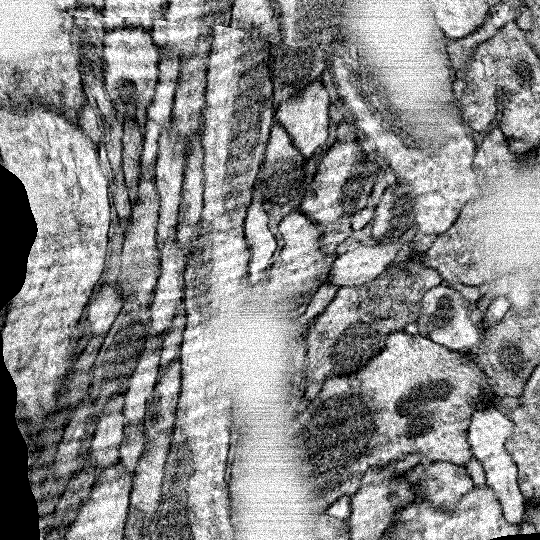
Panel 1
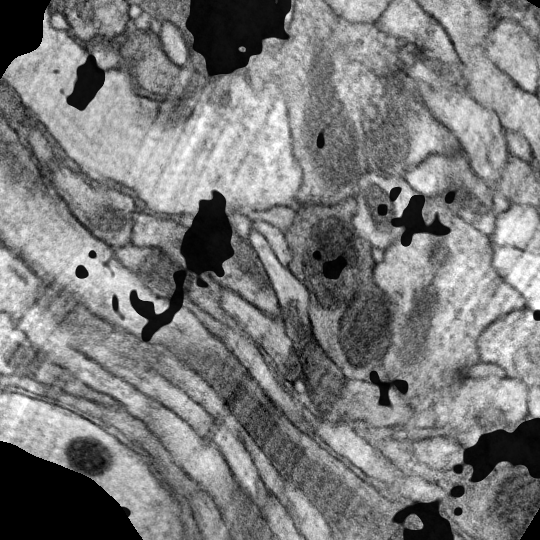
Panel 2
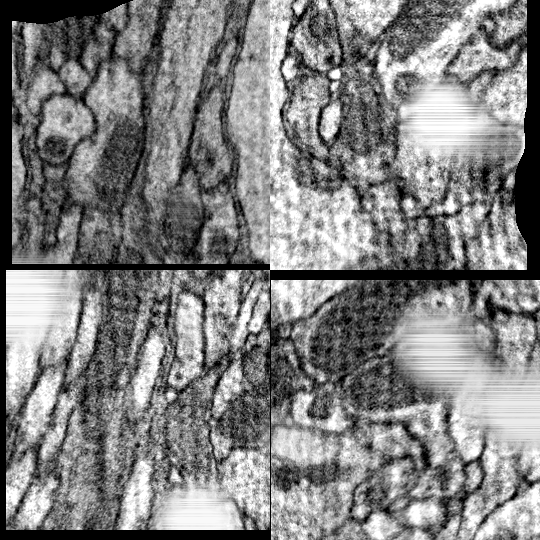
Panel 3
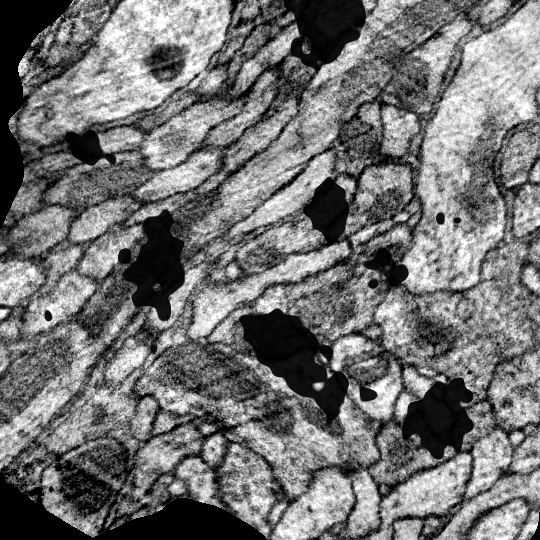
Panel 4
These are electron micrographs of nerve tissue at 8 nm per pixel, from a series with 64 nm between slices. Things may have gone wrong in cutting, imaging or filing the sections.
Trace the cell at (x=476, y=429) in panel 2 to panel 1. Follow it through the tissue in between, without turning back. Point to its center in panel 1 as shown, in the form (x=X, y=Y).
(x=342, y=507)

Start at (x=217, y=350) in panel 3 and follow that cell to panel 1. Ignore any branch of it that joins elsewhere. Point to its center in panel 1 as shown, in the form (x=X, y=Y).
(x=344, y=183)

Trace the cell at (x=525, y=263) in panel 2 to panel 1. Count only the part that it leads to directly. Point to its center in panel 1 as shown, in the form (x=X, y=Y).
(x=491, y=426)

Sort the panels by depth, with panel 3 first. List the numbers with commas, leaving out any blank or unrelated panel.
3, 2, 4, 1

